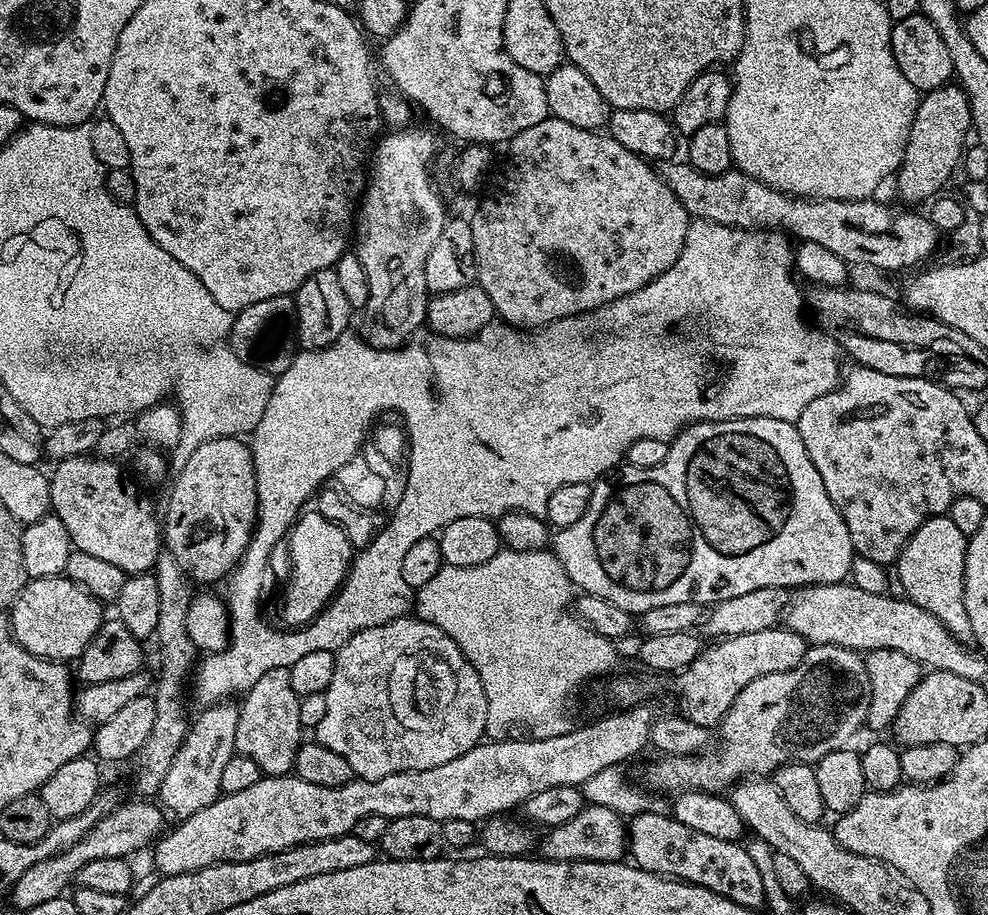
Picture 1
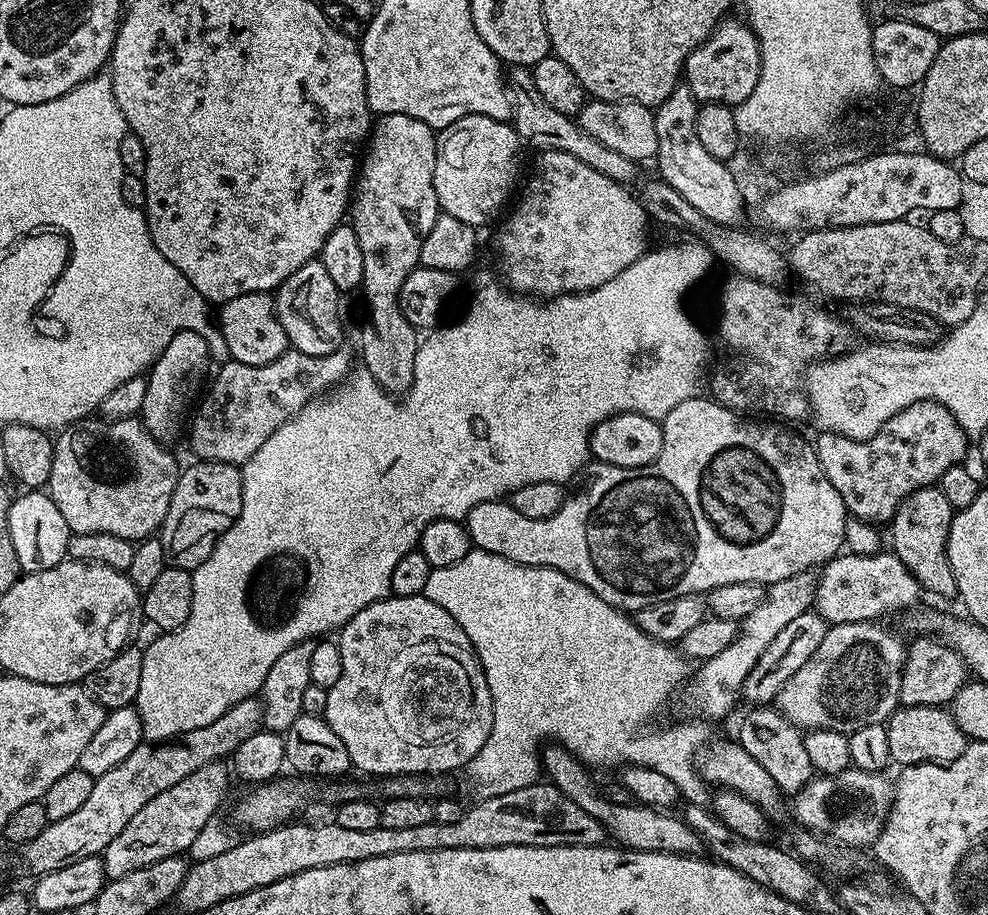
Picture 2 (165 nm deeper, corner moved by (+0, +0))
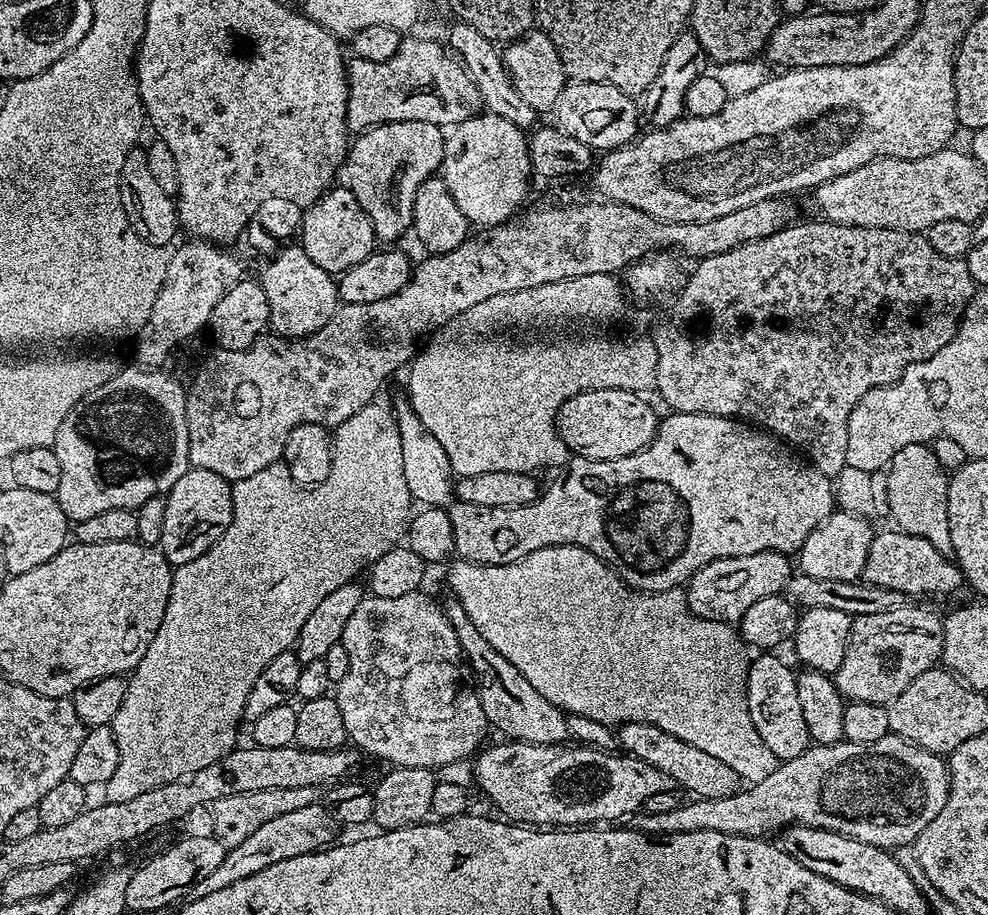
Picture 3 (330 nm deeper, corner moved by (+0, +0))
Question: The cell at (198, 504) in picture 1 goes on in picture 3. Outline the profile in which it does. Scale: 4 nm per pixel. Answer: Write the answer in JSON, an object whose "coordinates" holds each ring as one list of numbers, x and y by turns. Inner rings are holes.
{"coordinates":[[189,467,178,482,166,493,166,522,162,522,162,538,158,545,168,563,173,566,179,566,206,554,218,538,232,524,232,484,224,480,214,470,202,470,201,468]]}

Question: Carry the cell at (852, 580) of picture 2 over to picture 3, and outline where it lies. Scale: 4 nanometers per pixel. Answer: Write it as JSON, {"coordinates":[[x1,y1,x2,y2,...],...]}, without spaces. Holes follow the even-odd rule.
{"coordinates":[[899,530,877,531,868,551,863,579,880,588,904,593,905,597,932,596,935,592,952,592,962,584,962,573,951,559,935,548,931,539,911,536]]}

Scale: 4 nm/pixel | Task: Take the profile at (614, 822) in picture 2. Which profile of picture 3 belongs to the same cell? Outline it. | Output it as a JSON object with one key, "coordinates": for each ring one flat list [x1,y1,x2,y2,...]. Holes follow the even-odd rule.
{"coordinates":[[449,599,449,604,443,605,448,615,450,626,454,626,454,634,458,634,458,642,464,651,464,658,472,666,472,678,476,682,478,698,482,702,482,714,486,714,489,725,501,732,501,737,508,740,521,740,527,744,562,744,569,739,568,716,554,702,546,702,530,682,526,682,522,670,506,662,498,650,486,642,486,638,478,631,478,626,470,622,466,610,455,599]]}

